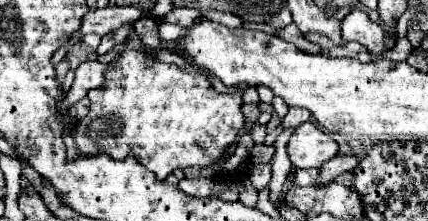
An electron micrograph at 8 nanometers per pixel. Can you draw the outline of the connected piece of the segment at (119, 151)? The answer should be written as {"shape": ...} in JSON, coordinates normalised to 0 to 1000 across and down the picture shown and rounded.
{"shape":[[[313,140],[294,167],[290,222],[257,294],[280,294],[280,330],[271,321],[271,303],[257,303],[248,321],[243,385],[206,421],[210,511],[182,548],[173,593],[150,611],[150,647],[168,719],[182,701],[224,701],[238,683],[262,701],[266,719],[290,719],[299,692],[313,692],[341,765],[350,765],[369,810],[383,819],[407,765],[491,756],[495,738],[505,738],[551,638],[547,620],[570,575],[565,421],[509,421],[467,330],[435,330],[407,285],[369,276],[364,249],[336,222],[336,195]]]}

